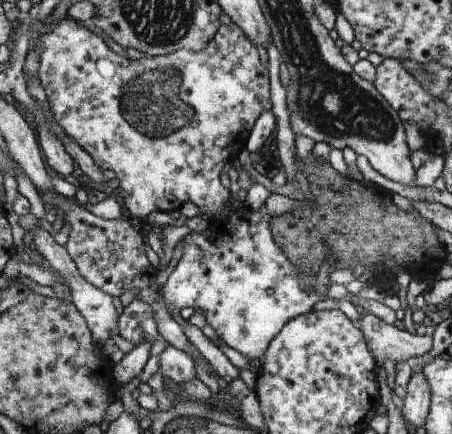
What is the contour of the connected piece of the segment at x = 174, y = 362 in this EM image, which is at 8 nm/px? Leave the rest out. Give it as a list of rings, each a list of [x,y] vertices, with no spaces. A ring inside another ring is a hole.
[[[166,342],[167,347],[163,351],[157,349],[160,357],[159,371],[166,380],[173,380],[180,384],[196,378],[194,362],[190,355],[178,350],[174,345]]]

